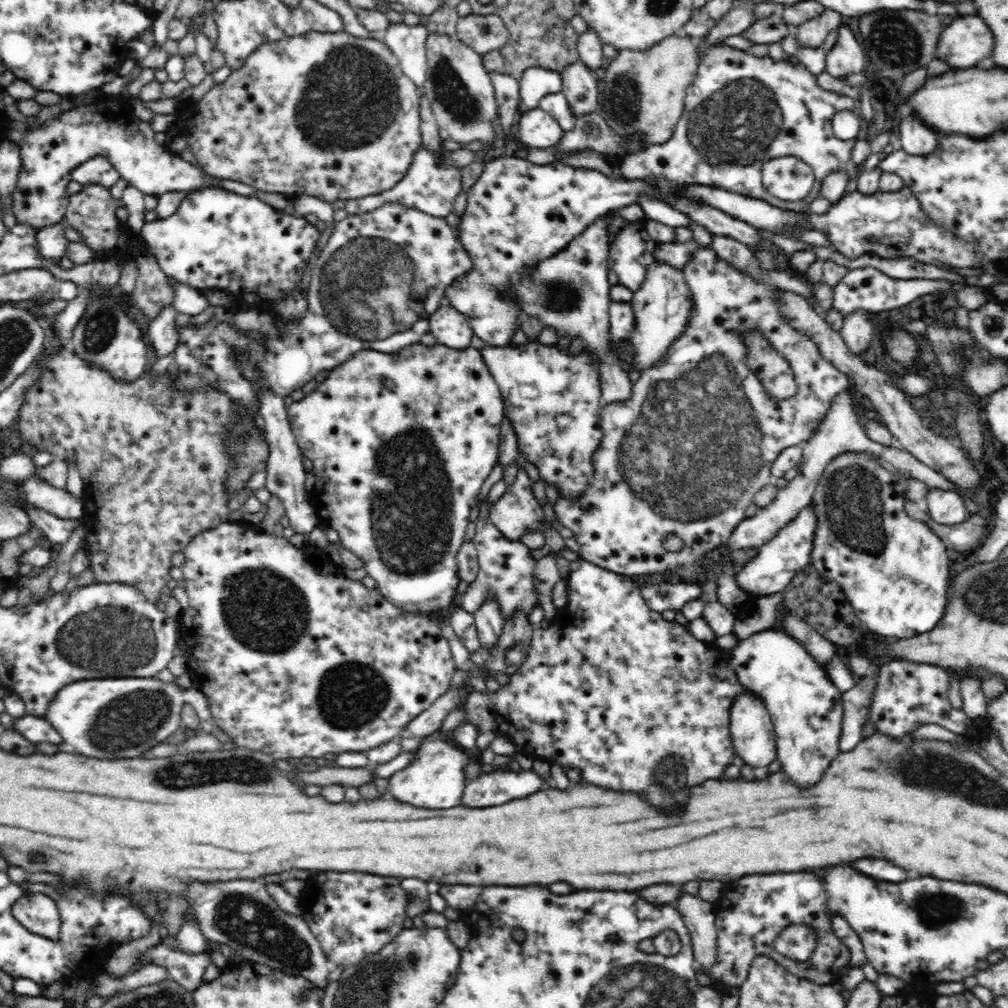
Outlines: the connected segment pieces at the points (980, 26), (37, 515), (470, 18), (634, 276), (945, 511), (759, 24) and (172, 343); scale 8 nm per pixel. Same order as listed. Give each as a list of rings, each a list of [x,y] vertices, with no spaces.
[[[956,16],[942,32],[936,56],[951,68],[970,68],[992,54],[992,34],[976,16]]]
[[[25,507],[29,520],[31,520],[40,531],[42,537],[46,538],[51,544],[66,544],[68,538],[72,536],[82,519],[58,518],[49,512],[36,507]]]
[[[470,13],[458,19],[455,29],[456,37],[466,46],[473,48],[481,56],[486,55],[490,51],[504,47],[509,38],[507,25],[497,14],[482,16]]]
[[[645,220],[628,222],[618,230],[608,255],[609,268],[616,272],[619,284],[633,293],[640,290],[648,267],[654,261],[652,252],[658,246],[648,235],[644,224]]]
[[[931,488],[927,494],[928,514],[938,524],[952,526],[968,520],[969,511],[962,502],[961,495],[951,490]]]
[[[772,12],[770,16],[756,21],[746,28],[740,36],[744,40],[750,40],[753,44],[772,44],[772,42],[780,42],[782,38],[786,38],[789,33],[793,32],[781,13]]]
[[[164,306],[160,314],[150,320],[148,327],[148,338],[150,345],[159,358],[175,352],[178,344],[179,332],[183,327],[176,325],[176,314],[178,311],[172,306]]]

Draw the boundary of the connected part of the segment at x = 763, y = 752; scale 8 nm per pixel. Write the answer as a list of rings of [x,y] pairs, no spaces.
[[[745,690],[736,702],[732,702],[729,729],[735,754],[742,764],[748,764],[754,768],[766,768],[768,764],[774,762],[774,758],[777,757],[774,725],[768,709],[756,695]]]

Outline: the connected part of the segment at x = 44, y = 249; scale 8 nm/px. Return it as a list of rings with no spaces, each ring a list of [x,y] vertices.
[[[64,218],[59,224],[44,226],[36,233],[36,248],[41,258],[57,262],[66,256],[69,240],[64,235],[70,223]]]

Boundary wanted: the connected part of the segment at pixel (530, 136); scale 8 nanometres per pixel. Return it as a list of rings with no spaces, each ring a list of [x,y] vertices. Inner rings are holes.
[[[540,108],[524,111],[517,132],[527,148],[537,149],[556,147],[565,134],[559,122]]]

